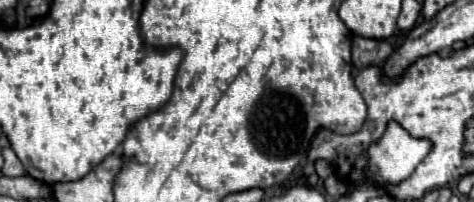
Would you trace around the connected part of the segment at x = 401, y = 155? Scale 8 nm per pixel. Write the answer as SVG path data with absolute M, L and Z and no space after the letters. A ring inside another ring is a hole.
M390 123L384 137L370 145L370 159L382 161L380 183L404 181L430 151L430 141L410 137L398 123Z

